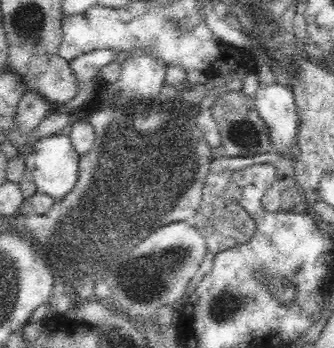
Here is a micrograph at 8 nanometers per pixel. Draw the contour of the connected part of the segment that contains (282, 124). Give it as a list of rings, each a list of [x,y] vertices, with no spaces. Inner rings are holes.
[[[278,83],[260,84],[254,102],[257,113],[269,128],[272,150],[289,156],[300,125],[292,89]]]

